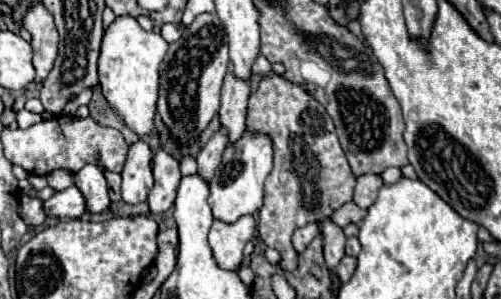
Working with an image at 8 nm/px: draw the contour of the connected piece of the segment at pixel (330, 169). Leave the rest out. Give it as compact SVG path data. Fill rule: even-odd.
M270 74L250 94L246 130L266 134L272 140L274 168L264 186L264 206L260 208L258 234L266 246L280 250L280 266L296 270L298 254L292 248L292 232L310 222L332 216L336 208L352 200L356 178L340 148L332 118L306 90L284 76Z

